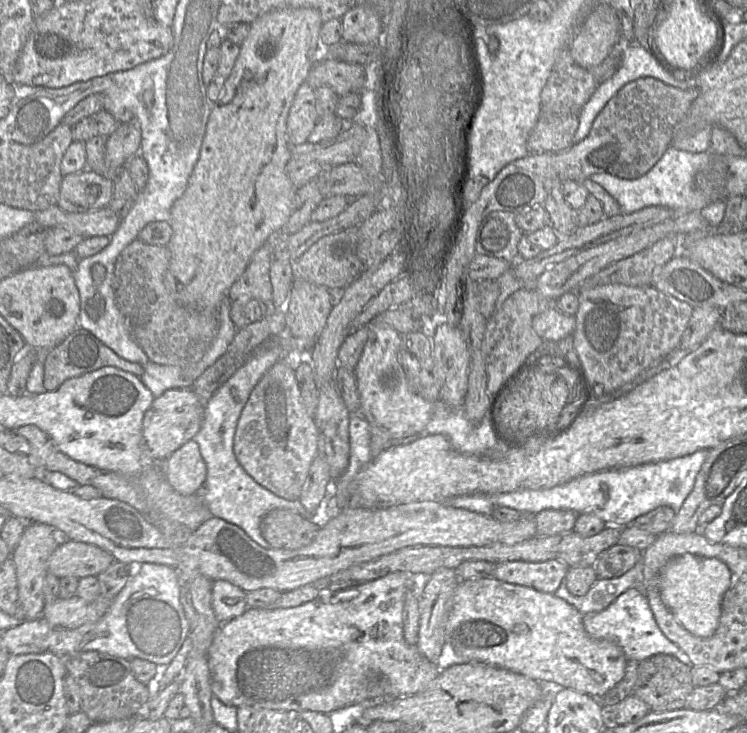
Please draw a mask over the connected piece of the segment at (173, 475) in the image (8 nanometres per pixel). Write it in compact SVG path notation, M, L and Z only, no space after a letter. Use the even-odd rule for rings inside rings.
M189 440L163 462L168 483L179 494L187 496L202 489L207 467L194 440Z

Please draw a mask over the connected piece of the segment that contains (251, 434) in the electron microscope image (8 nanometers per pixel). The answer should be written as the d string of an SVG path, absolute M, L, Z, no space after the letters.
M283 357L263 375L241 412L233 443L235 457L262 487L286 500L298 500L318 454L318 439L315 419L302 402L295 372Z

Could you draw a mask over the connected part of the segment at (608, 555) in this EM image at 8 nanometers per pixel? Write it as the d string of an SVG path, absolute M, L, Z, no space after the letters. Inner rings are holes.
M616 544L605 551L594 565L599 579L618 578L631 570L642 558L642 551Z

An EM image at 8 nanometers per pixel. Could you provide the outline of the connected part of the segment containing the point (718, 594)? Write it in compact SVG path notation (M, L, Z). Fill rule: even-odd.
M693 554L671 559L658 578L658 589L664 604L686 630L701 638L711 637L717 630L723 597L730 585L731 571L723 561Z

